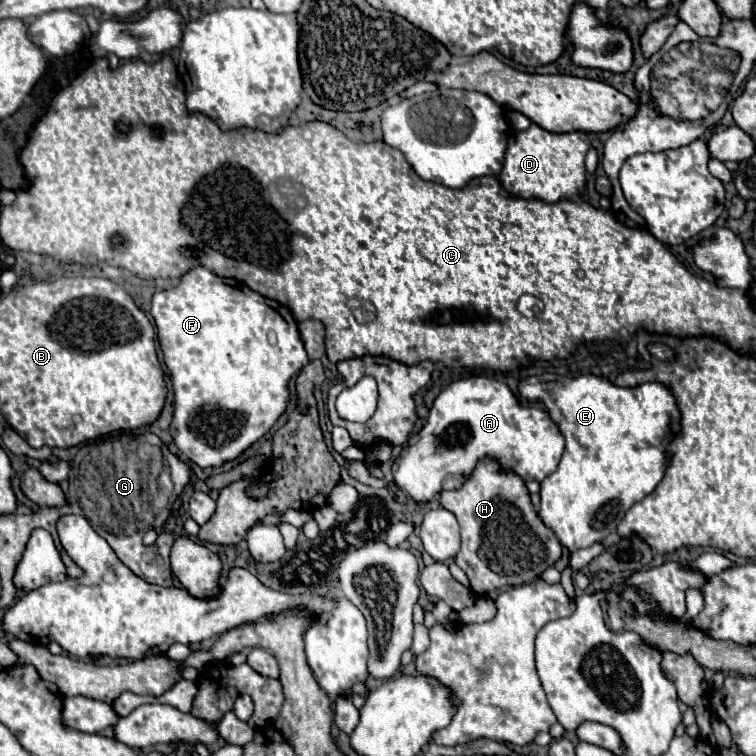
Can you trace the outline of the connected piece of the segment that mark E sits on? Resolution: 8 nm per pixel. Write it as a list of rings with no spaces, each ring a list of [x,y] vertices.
[[[594,374],[578,378],[554,378],[550,382],[526,380],[532,386],[534,398],[540,398],[548,410],[548,416],[562,432],[566,446],[556,472],[552,472],[540,486],[540,518],[552,528],[558,540],[570,550],[588,548],[594,542],[604,540],[616,532],[616,526],[630,510],[632,504],[648,496],[664,478],[668,468],[668,446],[680,434],[680,410],[674,394],[662,382],[646,382],[634,388],[620,388],[610,380]]]

